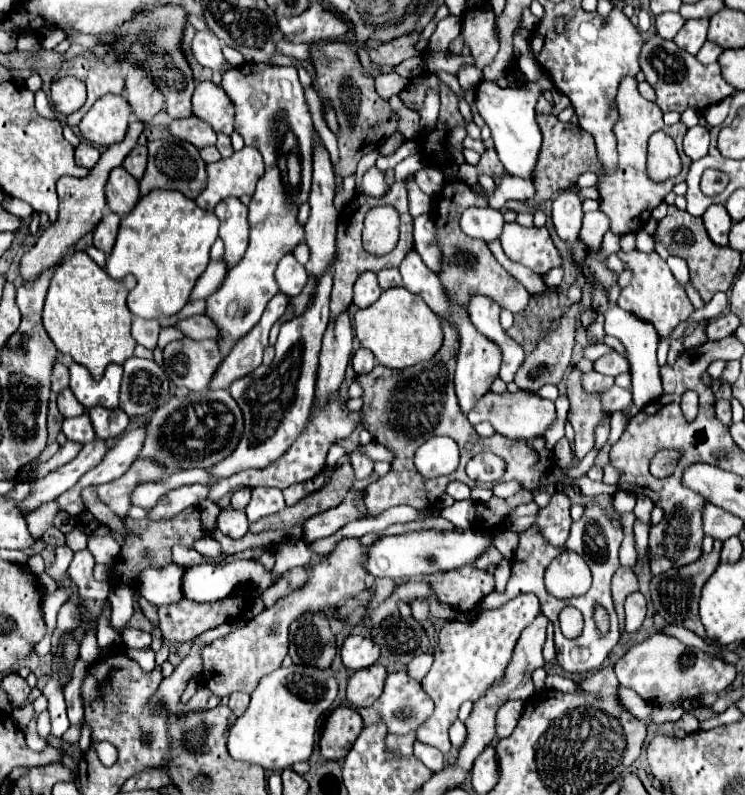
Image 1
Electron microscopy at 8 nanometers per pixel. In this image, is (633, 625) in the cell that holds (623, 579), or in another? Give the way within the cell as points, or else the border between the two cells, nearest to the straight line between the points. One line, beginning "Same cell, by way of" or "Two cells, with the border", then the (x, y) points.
Two cells, with the border (622, 628), (625, 624), (625, 600), (629, 595), (632, 595), (633, 593), (639, 590)

